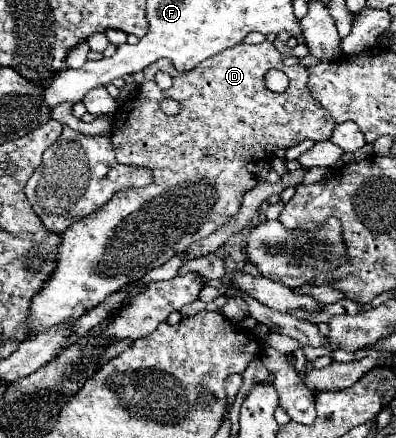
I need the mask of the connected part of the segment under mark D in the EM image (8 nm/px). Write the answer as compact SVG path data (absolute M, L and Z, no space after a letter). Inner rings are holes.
M271 41L259 45L239 43L229 51L221 51L195 69L179 73L169 59L159 59L145 67L145 81L139 85L135 97L123 101L117 107L113 119L111 143L115 157L125 165L145 165L153 171L155 181L145 189L119 191L105 207L97 209L93 215L73 223L63 235L57 247L57 265L51 277L45 281L41 291L33 297L27 327L31 333L41 333L57 325L73 325L83 313L97 307L111 293L119 291L131 281L139 281L151 269L163 265L175 253L185 251L197 239L213 233L217 227L225 225L243 203L243 195L255 187L257 179L245 169L245 163L267 159L275 147L293 147L305 139L325 141L331 137L335 127L333 117L321 107L307 89L307 69L303 65L287 67L283 65L281 53L273 47ZM269 69L285 71L289 77L289 87L283 93L273 93L265 85L265 73ZM165 71L173 77L171 89L163 91L155 85L153 75ZM163 99L175 99L181 105L177 115L167 115L161 111ZM205 155L213 155L213 161L205 161Z

